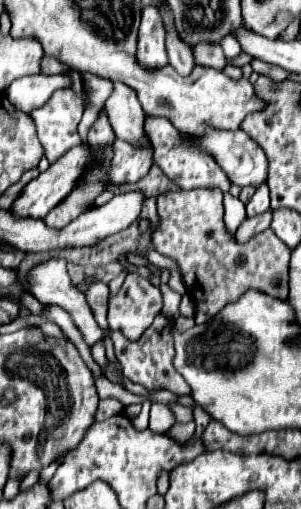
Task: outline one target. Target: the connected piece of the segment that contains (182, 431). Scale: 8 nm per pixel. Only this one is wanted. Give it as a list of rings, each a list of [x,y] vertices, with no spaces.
[[[194,421],[185,424],[176,422],[167,432],[167,435],[178,442],[184,443],[194,435],[195,428]]]

